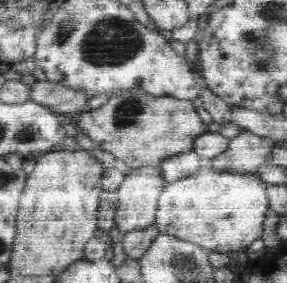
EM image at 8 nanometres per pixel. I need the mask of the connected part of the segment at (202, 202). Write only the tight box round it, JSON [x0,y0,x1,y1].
[155,168,269,257]

